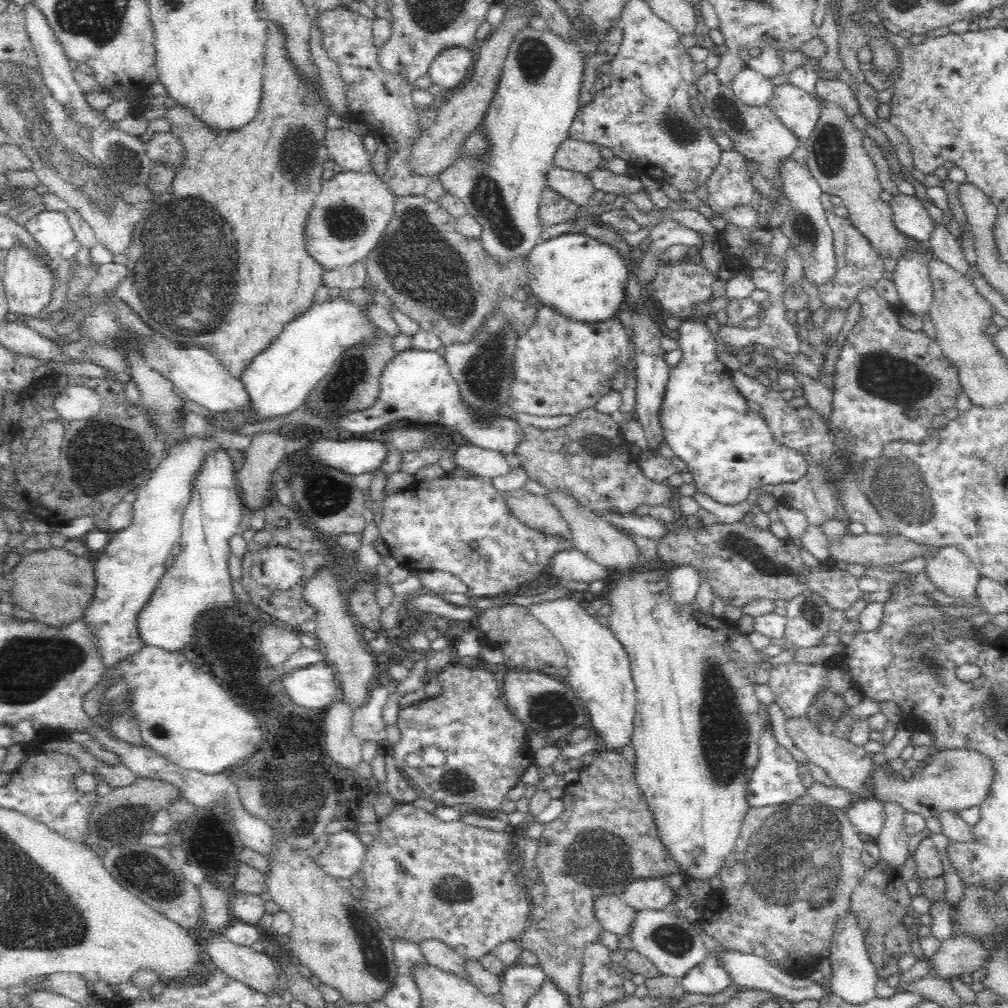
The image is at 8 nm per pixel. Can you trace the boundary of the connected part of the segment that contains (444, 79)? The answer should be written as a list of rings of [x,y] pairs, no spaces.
[[[460,48],[441,52],[429,68],[432,83],[436,84],[443,93],[458,90],[460,82],[471,72],[472,54]]]

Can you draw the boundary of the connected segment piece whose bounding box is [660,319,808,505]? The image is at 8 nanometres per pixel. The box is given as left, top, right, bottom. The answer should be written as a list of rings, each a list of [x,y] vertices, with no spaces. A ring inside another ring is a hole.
[[[682,319],[679,334],[678,345],[684,353],[683,359],[678,365],[669,367],[660,418],[665,443],[687,464],[695,480],[695,491],[704,492],[722,505],[738,505],[747,500],[748,494],[756,486],[792,482],[804,476],[808,463],[796,450],[776,441],[762,414],[750,411],[747,400],[736,391],[728,373],[729,368],[717,359],[716,342],[708,328],[698,323],[683,322]]]

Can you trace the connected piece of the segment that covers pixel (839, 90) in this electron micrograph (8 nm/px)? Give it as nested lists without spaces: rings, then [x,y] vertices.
[[[819,79],[815,90],[824,102],[836,105],[848,120],[860,112],[859,102],[854,97],[854,91],[846,82]]]

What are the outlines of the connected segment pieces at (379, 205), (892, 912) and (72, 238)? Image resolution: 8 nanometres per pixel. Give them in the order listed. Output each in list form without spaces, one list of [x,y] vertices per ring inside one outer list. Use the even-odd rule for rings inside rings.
[[[350,171],[336,173],[324,184],[322,194],[316,198],[314,208],[308,216],[304,230],[305,248],[308,255],[327,270],[338,270],[343,266],[367,258],[380,243],[394,215],[393,194],[386,189],[376,173],[358,174]]]
[[[882,860],[867,869],[860,884],[850,894],[849,909],[858,917],[860,928],[863,928],[865,945],[880,982],[886,982],[898,973],[898,960],[911,948],[907,942],[908,928],[900,921],[905,914],[905,907],[911,902],[910,899],[906,881],[898,873],[890,871]]]
[[[45,210],[27,220],[26,231],[54,260],[70,261],[82,247],[62,212]]]

